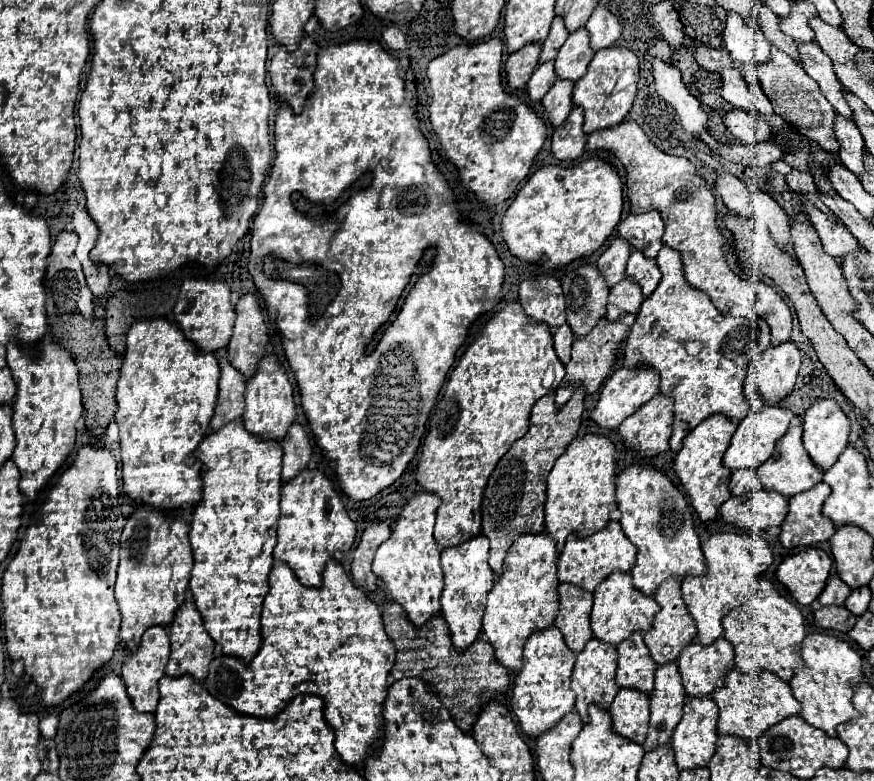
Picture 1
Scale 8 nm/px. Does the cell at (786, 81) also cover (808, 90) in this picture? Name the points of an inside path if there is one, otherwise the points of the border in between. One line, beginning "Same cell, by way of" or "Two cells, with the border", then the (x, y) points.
Same cell, by way of (798, 88)

